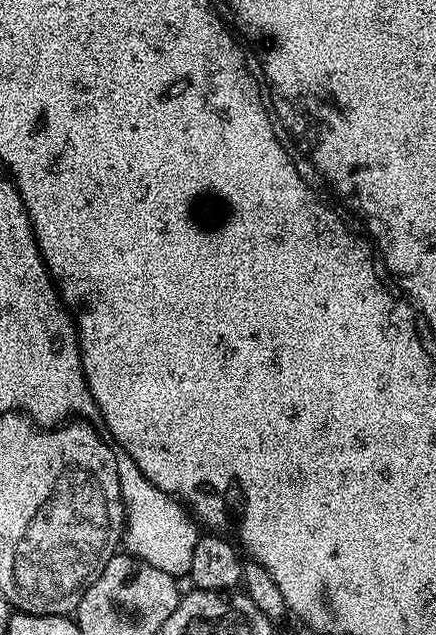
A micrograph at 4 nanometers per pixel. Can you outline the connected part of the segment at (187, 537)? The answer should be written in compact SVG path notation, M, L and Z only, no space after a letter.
M169 496L169 504L131 504L125 508L123 544L127 546L126 551L174 578L188 575L198 535L198 523L173 496Z

